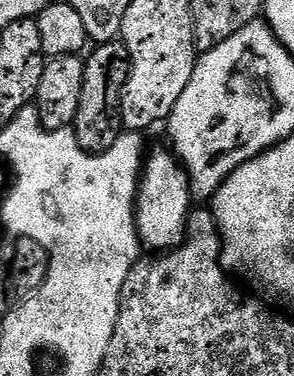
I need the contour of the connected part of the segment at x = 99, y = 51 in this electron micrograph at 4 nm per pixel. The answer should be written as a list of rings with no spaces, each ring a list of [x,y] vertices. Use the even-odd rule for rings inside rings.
[[[121,40],[103,41],[95,44],[89,50],[90,57],[85,58],[84,88],[80,93],[80,111],[76,111],[76,119],[72,126],[72,135],[78,140],[78,146],[86,153],[103,153],[116,143],[118,136],[124,132],[122,128],[122,116],[120,115],[120,103],[122,92],[130,78],[130,56],[128,47]]]

